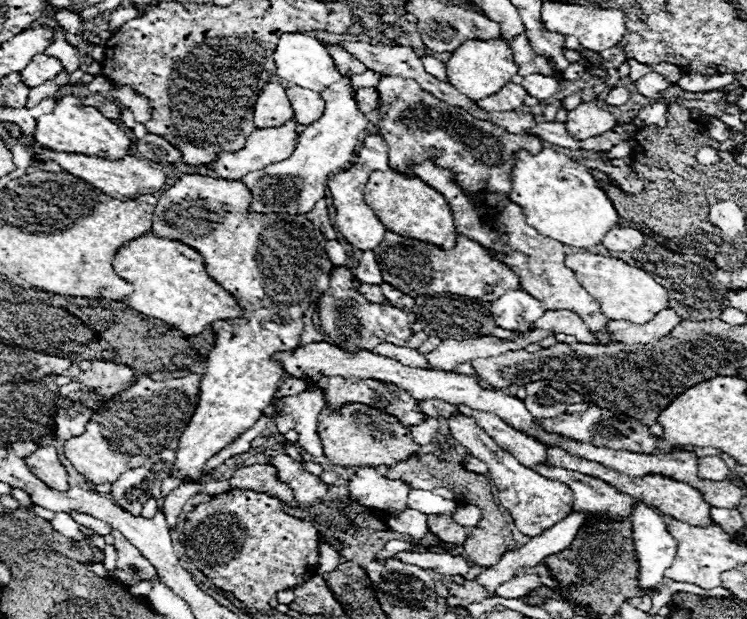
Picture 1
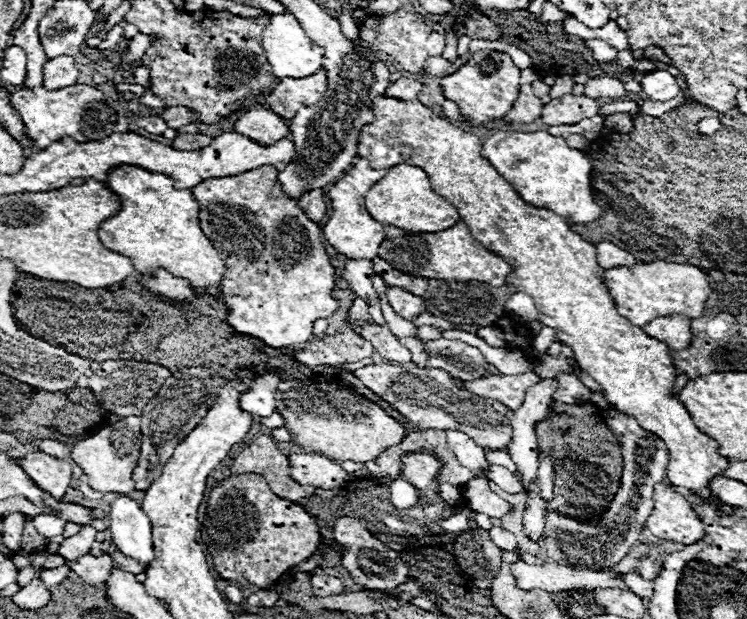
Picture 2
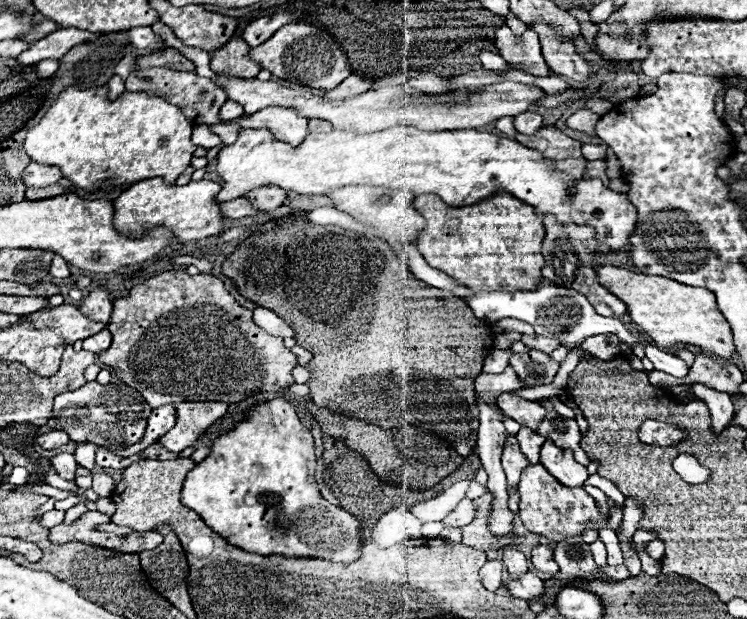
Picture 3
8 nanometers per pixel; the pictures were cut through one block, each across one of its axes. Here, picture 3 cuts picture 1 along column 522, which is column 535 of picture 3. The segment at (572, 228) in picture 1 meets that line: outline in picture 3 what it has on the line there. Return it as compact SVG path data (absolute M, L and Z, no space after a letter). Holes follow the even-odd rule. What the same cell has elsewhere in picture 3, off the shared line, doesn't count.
M392 126L380 132L356 134L356 132L344 132L344 130L334 128L332 132L326 132L326 134L308 134L306 140L298 148L292 148L286 142L274 140L270 130L264 130L264 128L248 130L246 128L238 134L238 140L234 144L224 146L218 154L216 172L224 178L224 186L214 196L214 202L216 204L230 202L234 198L240 198L242 192L248 192L264 184L276 184L284 190L292 190L298 194L314 194L314 196L322 196L328 190L340 188L340 186L366 184L366 186L382 186L390 190L410 190L416 196L438 194L450 206L472 206L472 204L488 200L494 194L506 190L508 194L536 208L536 214L540 218L544 218L546 214L554 214L558 224L592 226L596 230L598 242L610 246L612 250L622 250L624 246L628 246L630 234L634 234L634 228L638 224L638 210L628 200L628 196L606 188L600 178L576 180L560 170L554 170L552 164L554 162L544 158L538 150L530 150L518 144L516 140L502 138L492 132L480 132L480 130L426 132L414 126Z

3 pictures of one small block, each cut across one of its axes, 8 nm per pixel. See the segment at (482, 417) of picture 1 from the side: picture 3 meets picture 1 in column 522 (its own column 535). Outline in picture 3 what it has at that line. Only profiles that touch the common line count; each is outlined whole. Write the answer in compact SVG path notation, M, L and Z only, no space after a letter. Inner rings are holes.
M522 426L520 432L516 434L520 452L530 460L530 464L540 464L540 448L544 444L544 436L538 436L534 430Z

